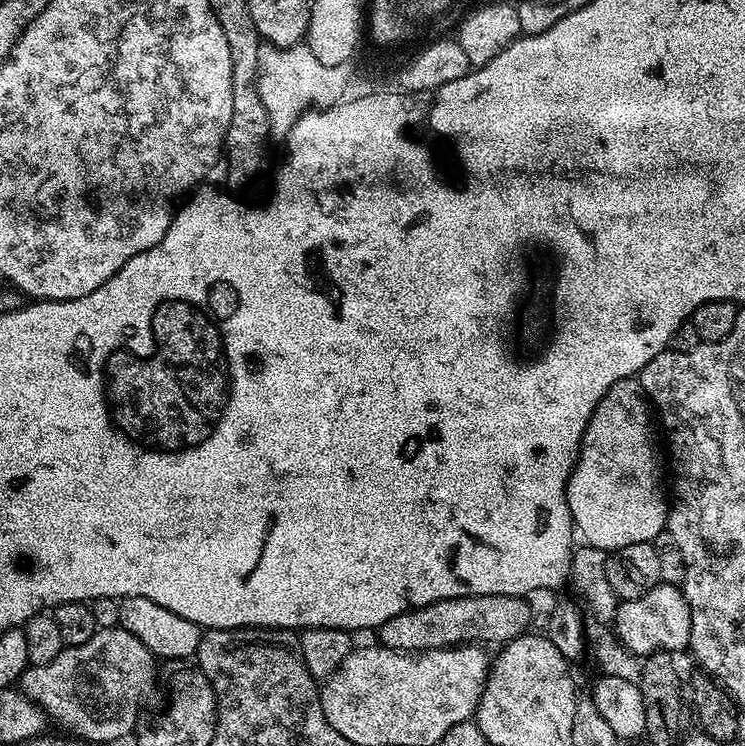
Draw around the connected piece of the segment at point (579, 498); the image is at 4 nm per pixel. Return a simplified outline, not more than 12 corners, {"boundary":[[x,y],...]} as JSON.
{"boundary":[[639,379],[606,390],[568,479],[596,548],[668,523],[666,464]]}

